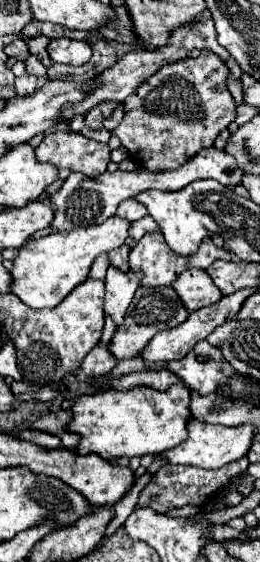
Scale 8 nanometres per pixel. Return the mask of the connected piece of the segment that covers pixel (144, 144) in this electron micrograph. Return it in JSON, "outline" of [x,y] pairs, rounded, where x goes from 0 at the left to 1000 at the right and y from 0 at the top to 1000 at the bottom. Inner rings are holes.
{"outline":[[[777,91],[769,101],[754,105],[708,105],[615,119],[485,176],[477,212],[438,230],[438,240],[462,247],[469,262],[492,265],[500,279],[546,294],[546,301],[638,304],[700,294],[723,279],[754,276],[769,265],[815,262],[838,237],[862,233],[877,219],[908,212],[908,183],[869,155],[877,133],[885,126],[869,112],[808,91]]]}

